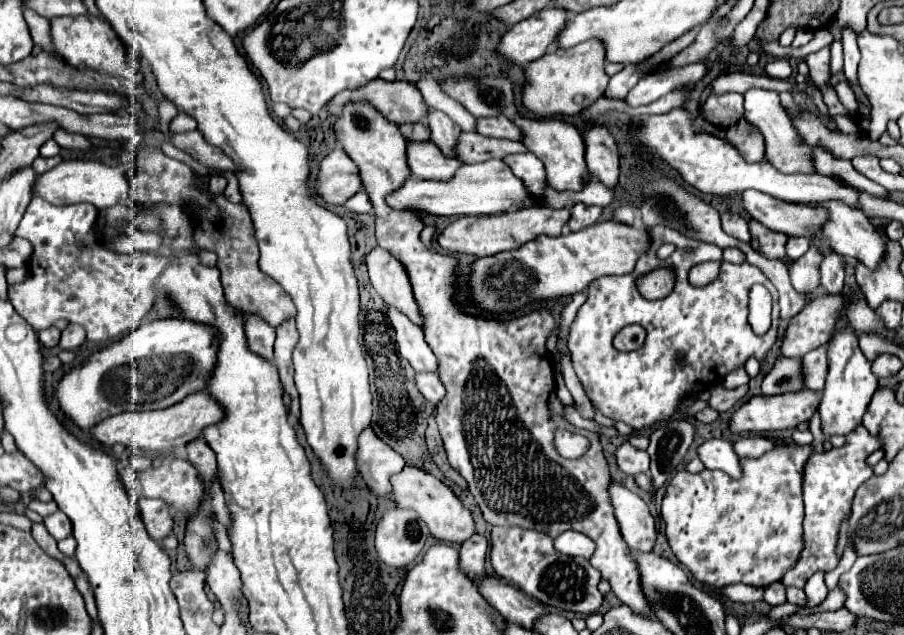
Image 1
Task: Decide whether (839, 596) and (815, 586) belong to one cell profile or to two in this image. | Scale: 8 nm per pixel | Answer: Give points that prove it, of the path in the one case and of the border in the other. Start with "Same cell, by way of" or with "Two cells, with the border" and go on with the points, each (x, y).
Two cells, with the border (804, 607), (806, 609), (813, 609), (817, 606), (820, 606), (827, 599), (828, 593), (830, 591)

